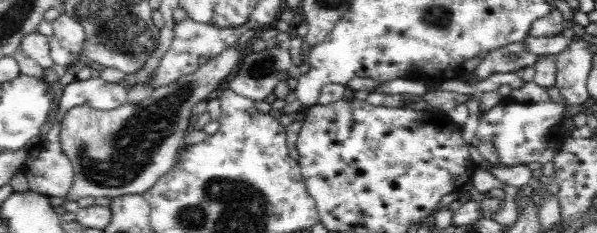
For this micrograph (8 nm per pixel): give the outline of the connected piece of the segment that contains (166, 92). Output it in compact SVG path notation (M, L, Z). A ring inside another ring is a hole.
M237 45L232 46L218 58L201 63L196 72L168 86L155 88L149 97L136 104L126 102L112 110L96 110L86 104L70 108L58 134L60 146L74 171L66 200L111 199L127 194L143 194L152 188L176 164L188 134L192 108L200 101L207 101L212 91L218 91L222 79L236 72L242 58Z

